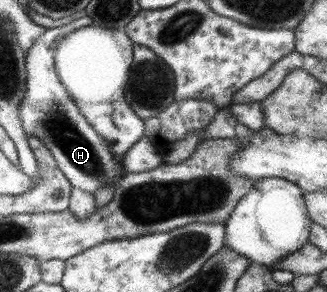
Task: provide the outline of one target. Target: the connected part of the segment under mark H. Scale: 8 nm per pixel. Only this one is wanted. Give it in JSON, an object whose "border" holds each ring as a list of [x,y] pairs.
{"border":[[[72,21],[61,27],[46,28],[30,44],[30,50],[26,51],[24,56],[26,92],[24,98],[18,103],[18,119],[20,119],[20,127],[24,129],[27,136],[34,135],[44,143],[71,187],[94,195],[96,189],[104,184],[116,185],[116,181],[124,176],[126,169],[121,165],[120,159],[112,157],[106,141],[82,117],[54,71],[54,50],[64,35],[71,33],[76,27],[78,25]]]}

